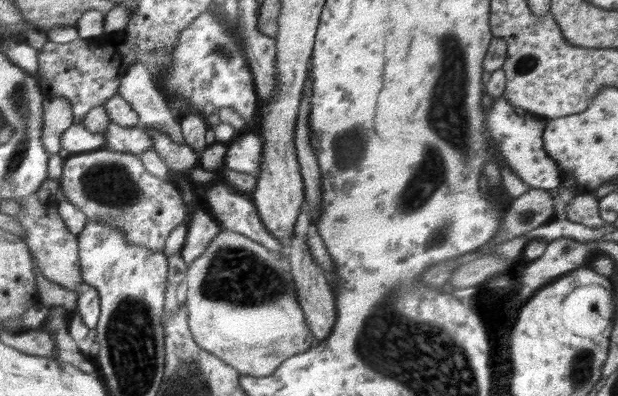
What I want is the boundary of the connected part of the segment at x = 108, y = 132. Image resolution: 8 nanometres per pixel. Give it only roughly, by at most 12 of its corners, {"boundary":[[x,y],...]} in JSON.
{"boundary":[[110,123],[102,148],[141,155],[153,149],[147,130]]}

